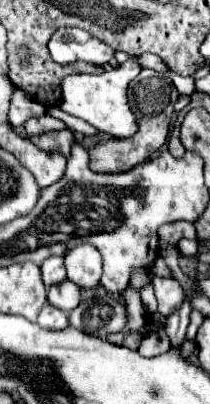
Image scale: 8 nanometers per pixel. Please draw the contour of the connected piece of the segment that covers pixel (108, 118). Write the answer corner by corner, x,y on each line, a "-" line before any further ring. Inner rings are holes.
130,58
114,70
106,70
102,74
68,74
60,82
62,98
60,108
72,116
86,120
98,132
112,138
128,138
136,132
136,116
128,106
128,84
140,74
140,64

